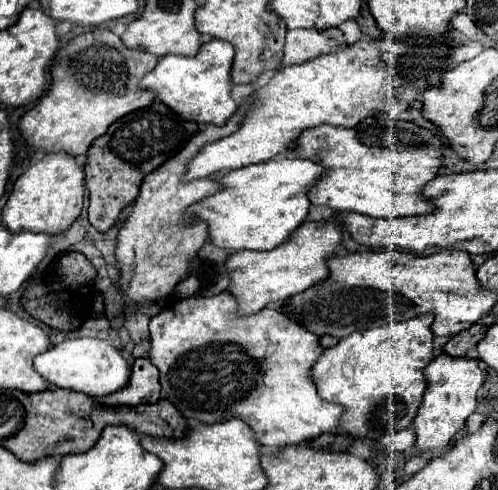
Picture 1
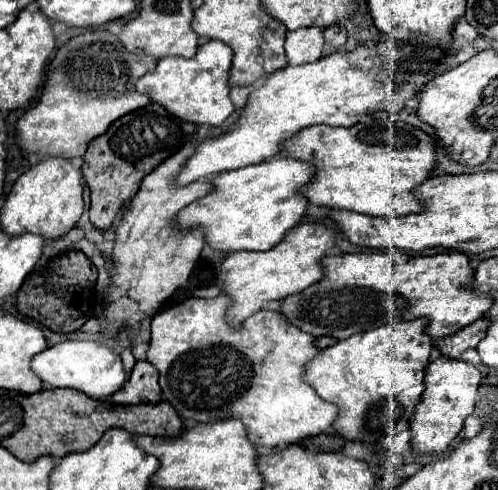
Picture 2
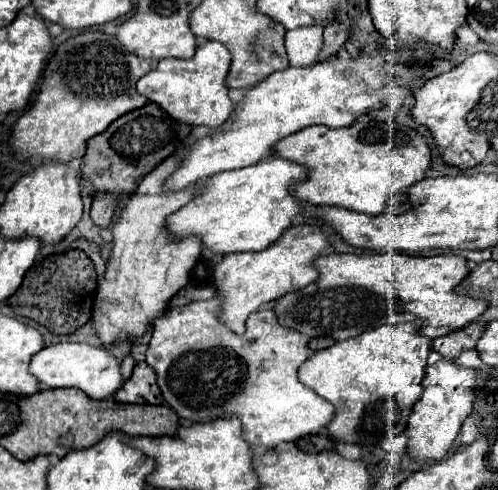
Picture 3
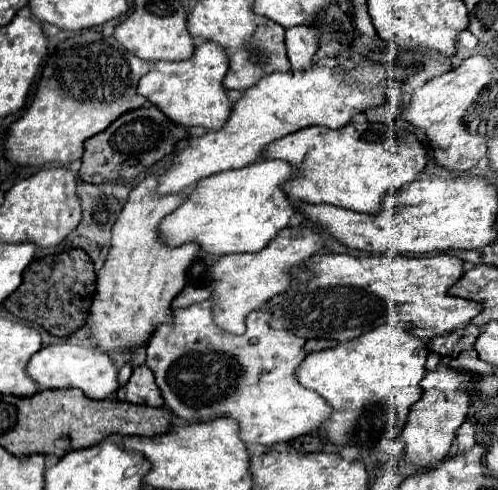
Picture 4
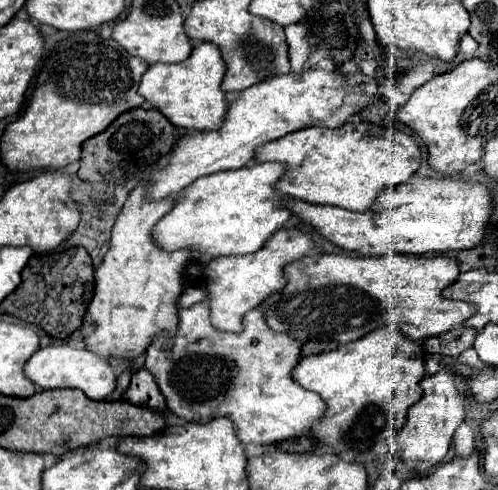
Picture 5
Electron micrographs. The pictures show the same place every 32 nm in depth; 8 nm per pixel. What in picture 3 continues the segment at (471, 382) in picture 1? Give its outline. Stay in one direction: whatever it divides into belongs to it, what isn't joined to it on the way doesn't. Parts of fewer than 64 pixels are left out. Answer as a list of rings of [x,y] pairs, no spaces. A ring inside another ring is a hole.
[[[440,360],[434,366],[426,368],[422,384],[422,398],[408,418],[408,452],[416,460],[442,460],[456,440],[464,418],[472,412],[478,388],[478,370],[450,360]]]

